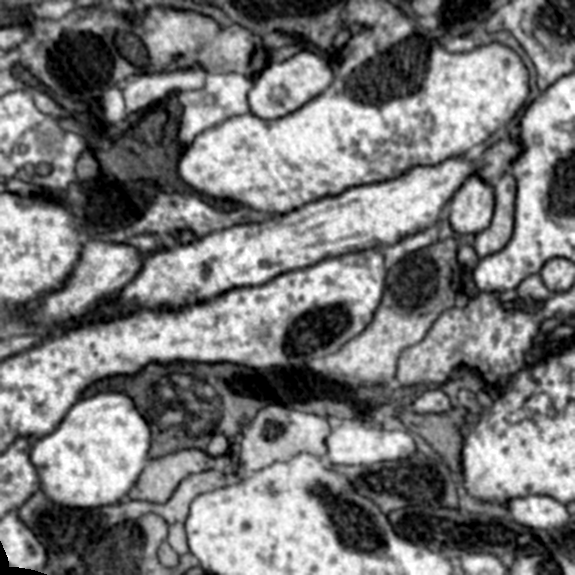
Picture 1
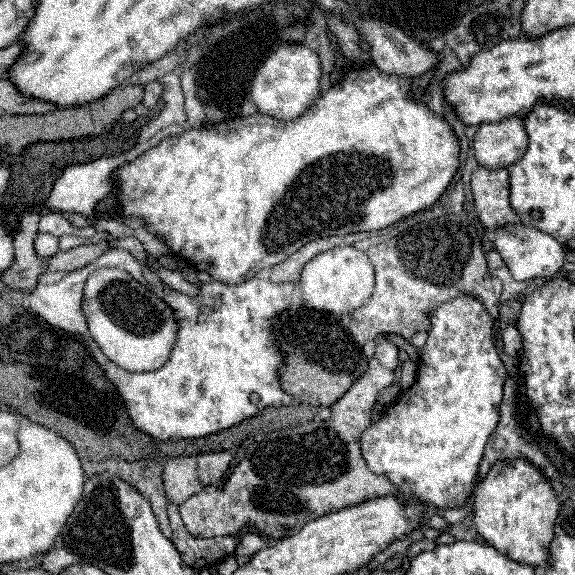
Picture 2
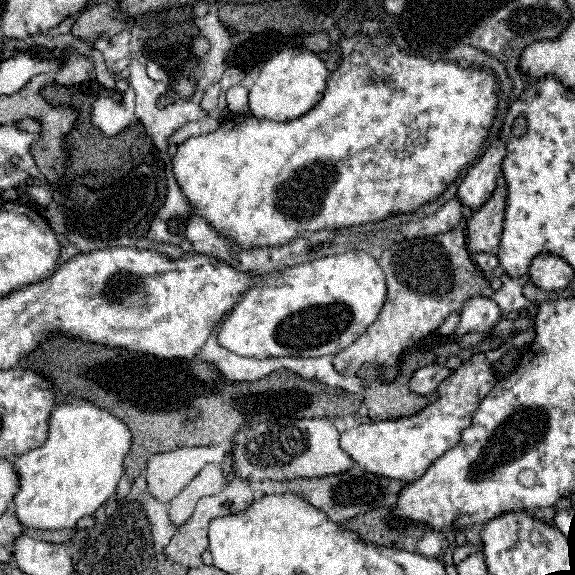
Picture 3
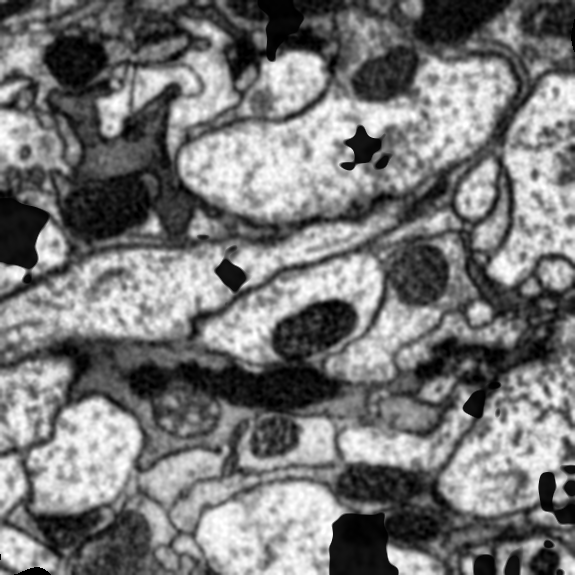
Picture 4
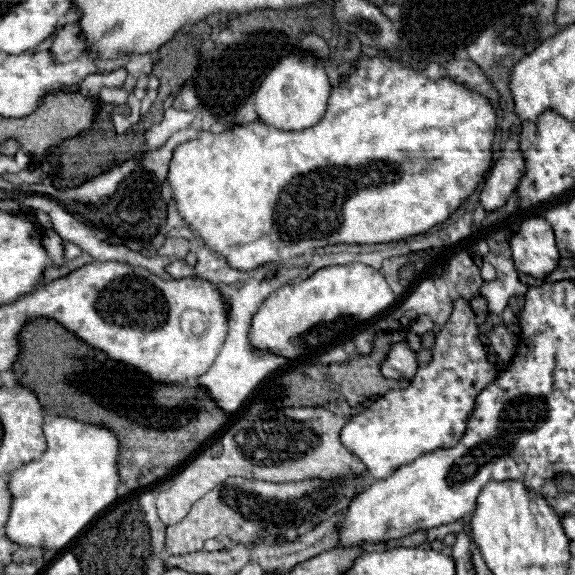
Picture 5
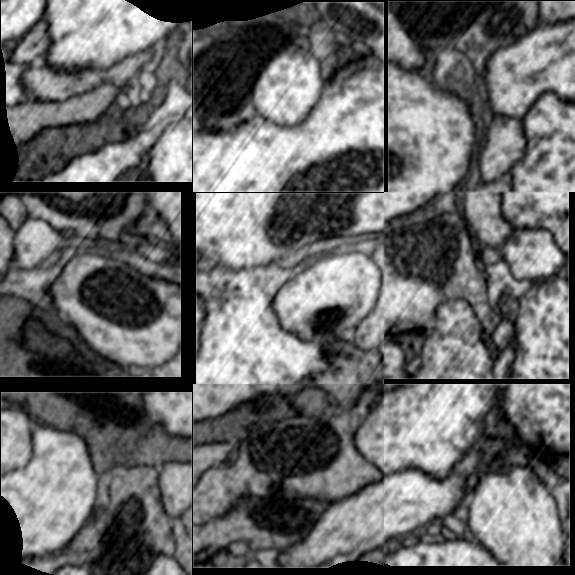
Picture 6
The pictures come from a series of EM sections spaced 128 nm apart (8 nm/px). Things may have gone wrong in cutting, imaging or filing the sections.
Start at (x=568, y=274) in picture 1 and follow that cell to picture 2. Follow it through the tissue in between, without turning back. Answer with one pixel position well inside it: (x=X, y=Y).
(x=530, y=254)

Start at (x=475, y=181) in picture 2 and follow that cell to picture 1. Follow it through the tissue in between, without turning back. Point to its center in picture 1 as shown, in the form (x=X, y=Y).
(x=492, y=240)

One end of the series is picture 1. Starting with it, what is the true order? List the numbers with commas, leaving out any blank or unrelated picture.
1, 4, 3, 5, 6, 2

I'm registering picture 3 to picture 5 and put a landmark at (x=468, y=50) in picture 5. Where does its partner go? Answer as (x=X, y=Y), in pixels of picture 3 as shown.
(x=461, y=40)

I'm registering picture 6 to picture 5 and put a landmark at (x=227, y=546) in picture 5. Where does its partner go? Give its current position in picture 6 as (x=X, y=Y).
(x=236, y=550)

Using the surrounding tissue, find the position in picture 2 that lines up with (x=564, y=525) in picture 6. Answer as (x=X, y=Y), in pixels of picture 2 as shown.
(x=569, y=535)

